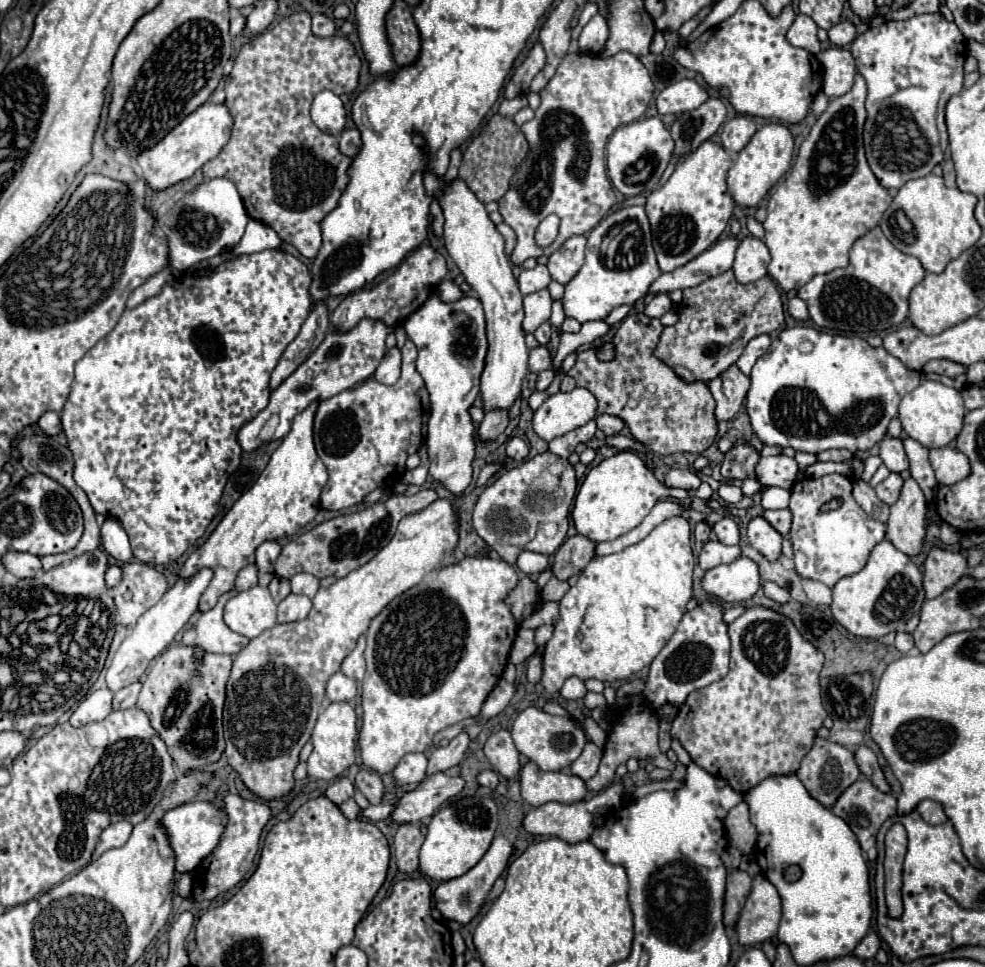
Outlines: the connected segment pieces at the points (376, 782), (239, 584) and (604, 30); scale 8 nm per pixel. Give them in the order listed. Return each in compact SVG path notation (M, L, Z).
M359 771L357 779L355 779L355 785L359 787L359 791L367 797L367 801L371 805L379 805L383 801L385 787L383 787L383 781L381 781L381 777L377 773Z
M255 565L243 567L235 579L235 591L245 591L255 585L257 585L257 567Z
M595 15L591 17L591 21L583 27L581 35L579 35L579 47L583 53L587 55L597 55L605 41L609 37L609 27L607 27L607 19L603 15Z

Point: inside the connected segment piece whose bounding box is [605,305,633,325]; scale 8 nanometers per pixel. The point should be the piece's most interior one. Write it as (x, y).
(617, 315)

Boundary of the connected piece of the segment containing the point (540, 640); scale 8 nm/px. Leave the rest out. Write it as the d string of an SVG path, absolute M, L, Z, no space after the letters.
M541 625L541 627L537 627L535 629L535 645L543 647L549 641L551 633L553 633L553 625Z

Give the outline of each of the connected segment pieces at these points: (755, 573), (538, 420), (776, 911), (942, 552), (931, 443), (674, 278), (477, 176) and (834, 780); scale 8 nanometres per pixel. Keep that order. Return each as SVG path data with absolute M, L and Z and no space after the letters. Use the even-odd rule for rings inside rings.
M747 557L707 569L701 581L703 591L721 603L743 603L761 587L759 567Z
M575 387L569 393L557 393L549 397L533 415L533 429L535 433L551 441L561 437L587 421L595 419L597 415L597 399L583 387Z
M763 877L753 879L753 889L737 921L737 935L741 945L759 945L777 935L781 919L781 897L777 889Z
M933 547L923 563L923 589L929 599L939 597L967 571L967 559L951 549Z
M921 381L919 387L907 393L899 405L899 419L903 423L905 433L929 449L949 445L959 435L963 427L963 417L965 405L961 393L939 381Z
M727 237L723 241L717 241L715 245L705 249L701 255L697 255L695 259L691 259L683 267L663 273L651 285L651 293L655 295L655 293L669 293L675 289L695 287L695 285L731 269L737 245L739 245L737 237Z
M495 113L479 131L479 135L473 137L471 143L467 145L459 167L459 177L467 183L467 187L477 195L481 203L499 201L507 193L509 181L517 165L525 159L525 155L527 155L527 141L521 129L513 123L513 119Z
M815 739L813 741L813 747L811 751L803 757L801 761L801 767L797 769L795 773L799 777L799 781L805 785L807 793L817 799L823 807L831 809L835 805L835 801L839 799L839 795L849 787L853 785L857 779L859 779L859 767L855 763L855 757L849 749L845 749L843 745L839 743L833 743L833 741L827 741L827 739Z

